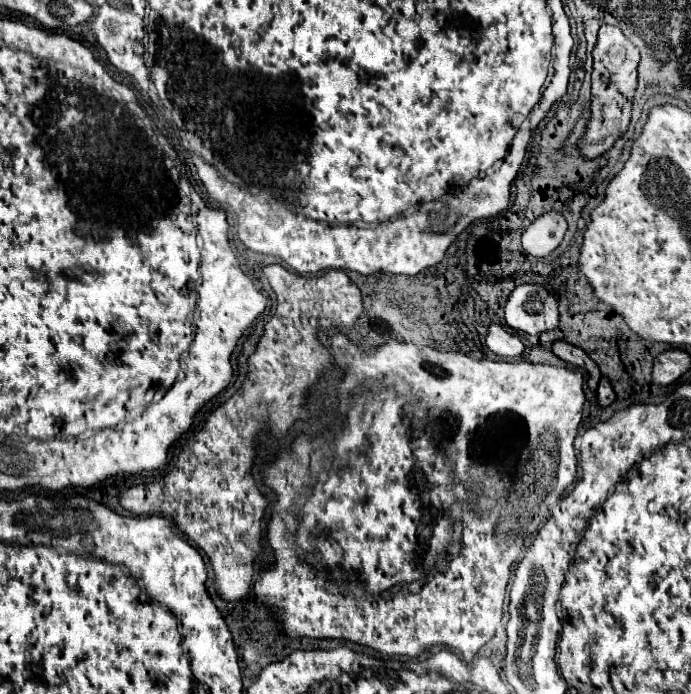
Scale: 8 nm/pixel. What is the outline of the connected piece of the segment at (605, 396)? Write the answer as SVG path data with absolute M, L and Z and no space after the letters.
M606 378L600 380L598 390L596 390L596 396L598 396L598 404L600 406L608 406L610 402L614 402L616 396L614 396L614 390L612 390L612 386L610 386L610 382Z

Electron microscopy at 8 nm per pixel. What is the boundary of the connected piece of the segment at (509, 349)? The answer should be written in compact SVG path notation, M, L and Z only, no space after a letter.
M494 322L488 328L486 346L490 352L494 352L496 356L502 356L502 358L516 358L524 352L522 338L518 334L512 334L510 328L506 328L502 324L494 324Z

